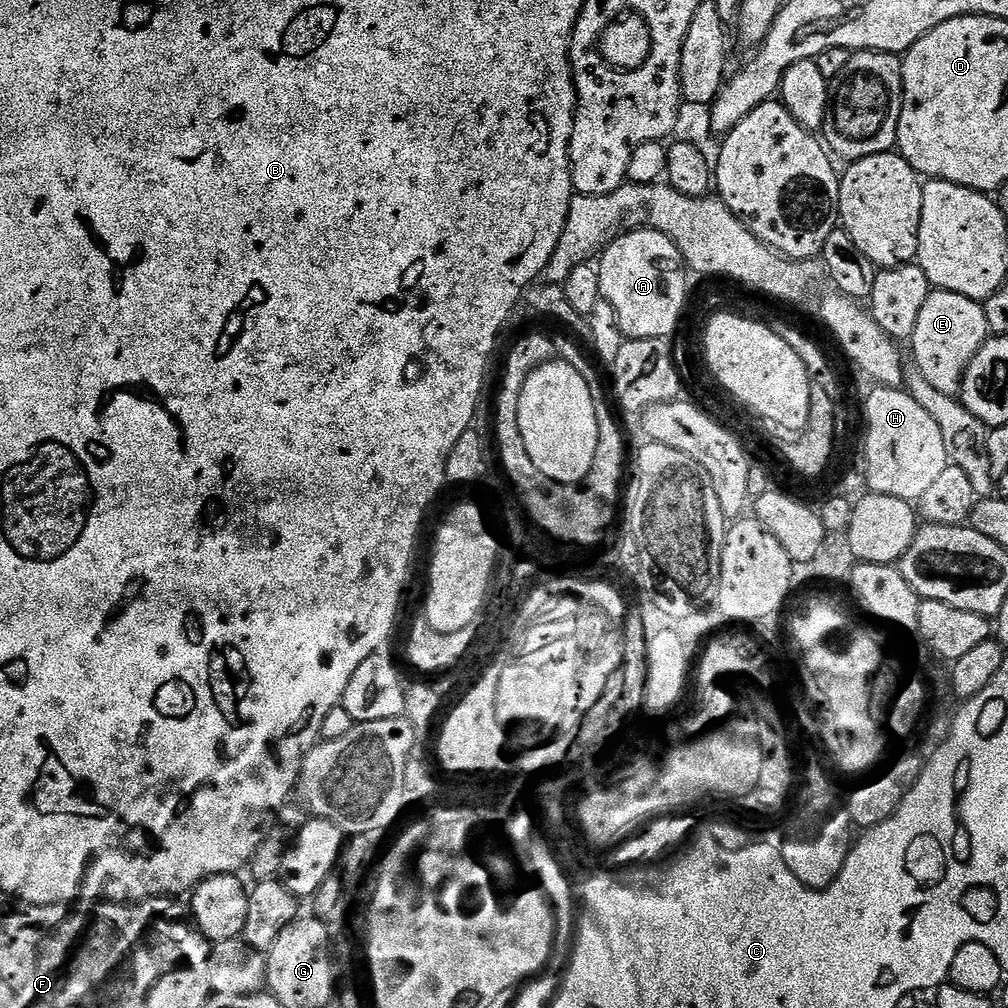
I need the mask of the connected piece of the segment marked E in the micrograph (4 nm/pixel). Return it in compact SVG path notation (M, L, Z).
M933 290L918 314L918 326L914 326L910 341L912 356L916 359L915 371L926 378L926 382L930 382L934 390L942 390L942 394L955 397L959 393L960 382L964 379L964 371L969 362L989 336L981 301L971 300L962 294Z

